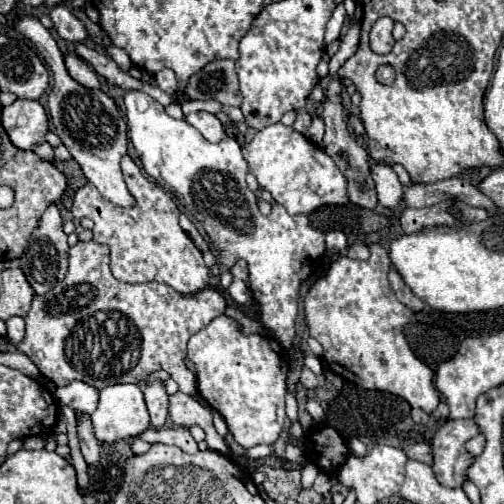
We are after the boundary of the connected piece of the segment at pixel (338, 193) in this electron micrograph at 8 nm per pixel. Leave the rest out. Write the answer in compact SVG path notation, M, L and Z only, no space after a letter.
M278 122L258 130L254 140L244 146L244 158L258 184L290 214L312 214L316 208L326 204L344 206L350 202L348 180L334 160L290 126Z

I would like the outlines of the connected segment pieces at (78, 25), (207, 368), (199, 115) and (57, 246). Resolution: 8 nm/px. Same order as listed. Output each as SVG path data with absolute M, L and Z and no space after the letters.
M58 4L52 8L50 12L50 18L54 22L54 30L60 34L60 38L64 40L70 40L70 42L82 42L88 32L84 28L84 24L64 6L64 4Z
M222 314L188 340L188 360L192 360L196 366L198 394L210 404L210 408L218 410L224 416L228 434L232 434L234 442L238 442L242 448L250 448L258 444L274 444L278 440L286 420L284 394L288 358L284 360L284 348L276 340L264 338L260 334L244 334L234 318Z
M196 112L196 114L188 114L186 122L192 124L208 142L220 142L226 138L224 128L220 124L220 120L210 114L210 112Z
M50 204L46 212L40 216L38 226L28 238L28 246L20 258L20 268L26 274L30 286L36 290L36 294L46 294L64 278L68 268L68 240L62 230L62 218L56 204Z

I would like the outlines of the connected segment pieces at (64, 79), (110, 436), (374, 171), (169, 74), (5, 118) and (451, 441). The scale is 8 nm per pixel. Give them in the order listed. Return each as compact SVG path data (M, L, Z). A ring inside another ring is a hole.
M22 16L16 20L14 30L34 42L36 50L52 70L54 86L48 94L48 110L50 110L50 122L54 126L54 134L62 140L62 144L68 148L72 158L80 164L88 182L92 182L104 198L108 198L112 204L118 206L132 206L134 198L126 190L126 182L120 172L120 158L126 154L126 144L128 144L126 122L120 110L116 108L114 100L104 90L100 88L90 90L70 78L56 40L40 24L38 18Z
M114 384L100 390L100 402L98 408L90 414L94 434L100 442L116 442L116 440L128 440L132 436L138 436L150 426L150 416L144 404L142 390L136 384Z
M374 162L370 166L372 180L376 184L378 202L386 208L396 208L402 202L402 184L390 166Z
M160 70L156 76L154 76L156 84L160 90L168 92L168 94L174 94L176 92L176 76L172 70Z
M16 100L2 108L2 128L16 148L32 150L34 142L42 142L48 132L48 116L40 102Z
M446 420L432 442L432 472L446 488L462 488L468 480L468 468L474 456L466 450L466 442L478 434L474 420Z

